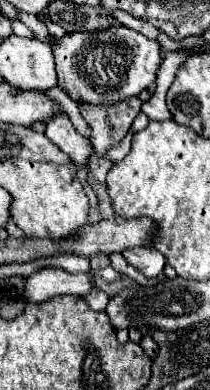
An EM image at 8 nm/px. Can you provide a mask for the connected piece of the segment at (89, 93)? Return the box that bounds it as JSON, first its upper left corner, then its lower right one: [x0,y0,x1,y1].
[52,26,162,104]

